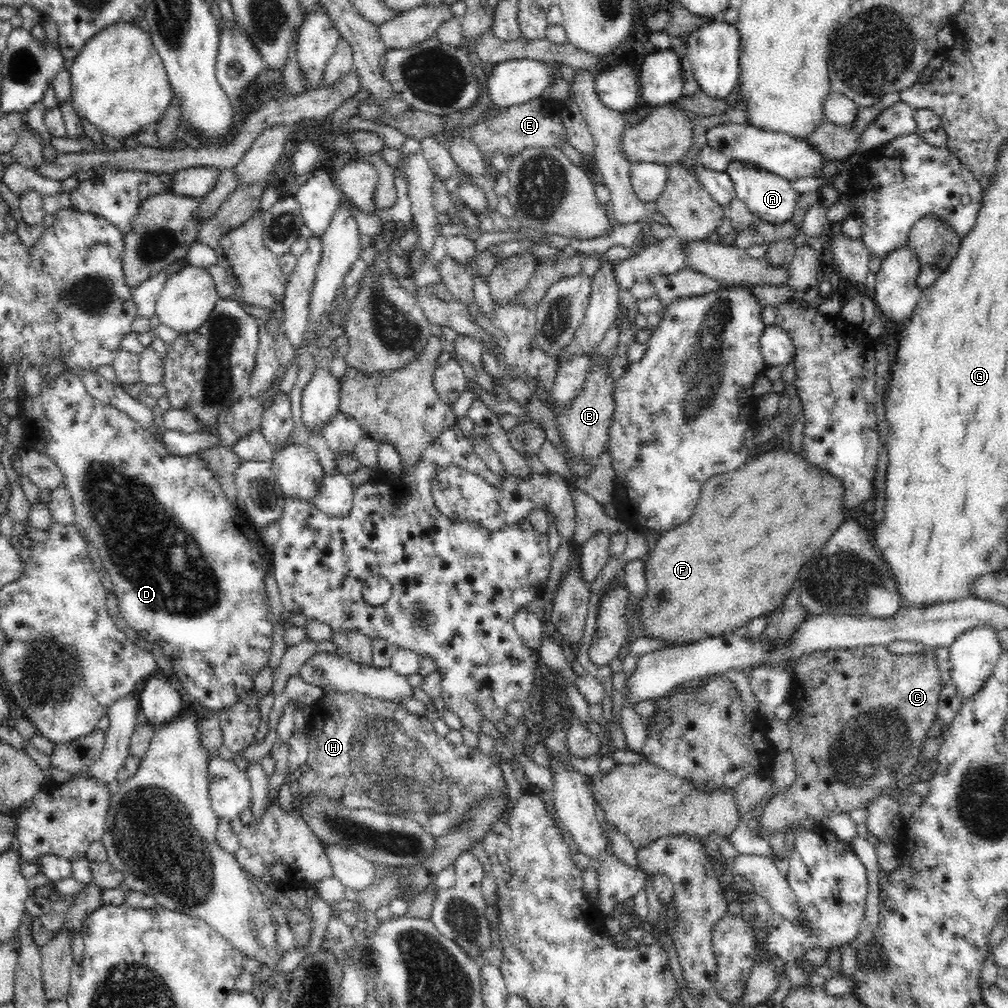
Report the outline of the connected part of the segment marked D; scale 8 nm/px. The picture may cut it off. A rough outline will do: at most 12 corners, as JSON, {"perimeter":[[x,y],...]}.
{"perimeter":[[65,370],[20,406],[119,620],[201,714],[278,620],[271,549],[198,454]]}

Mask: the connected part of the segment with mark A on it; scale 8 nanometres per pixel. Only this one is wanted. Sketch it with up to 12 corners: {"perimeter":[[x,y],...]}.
{"perimeter":[[752,162],[726,174],[757,218],[790,220],[799,196],[787,178]]}

